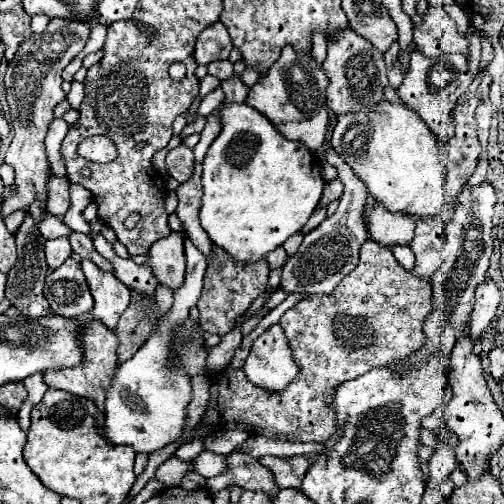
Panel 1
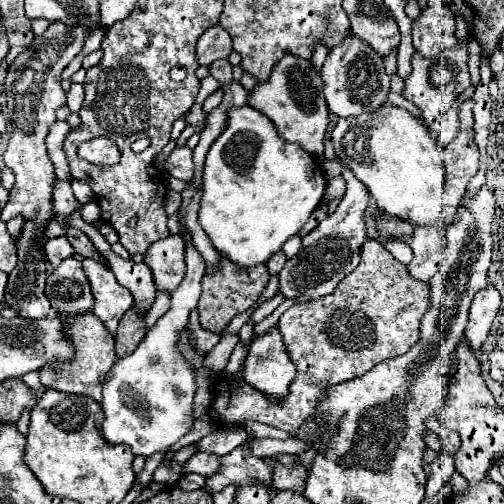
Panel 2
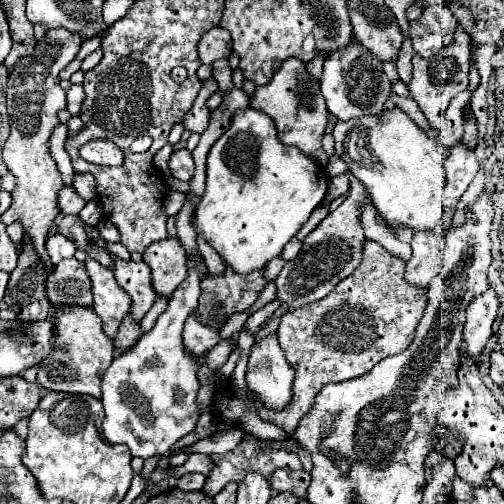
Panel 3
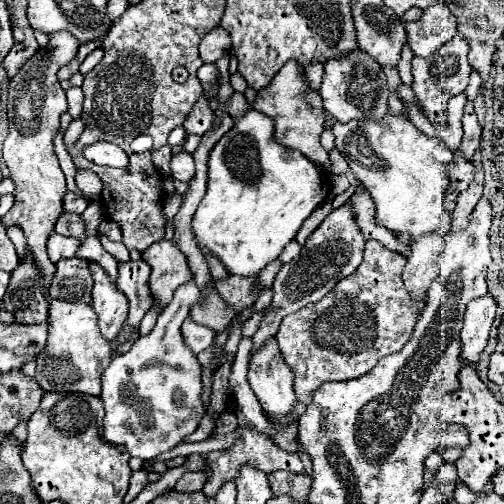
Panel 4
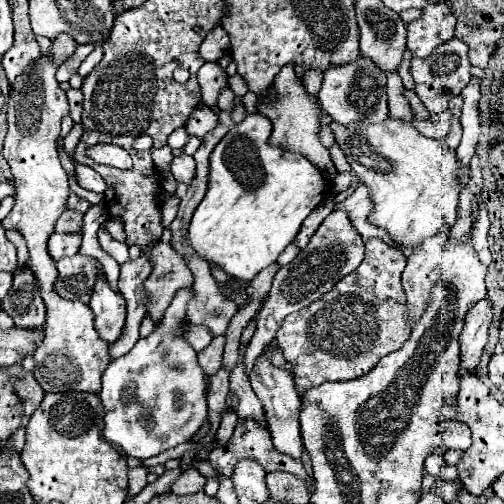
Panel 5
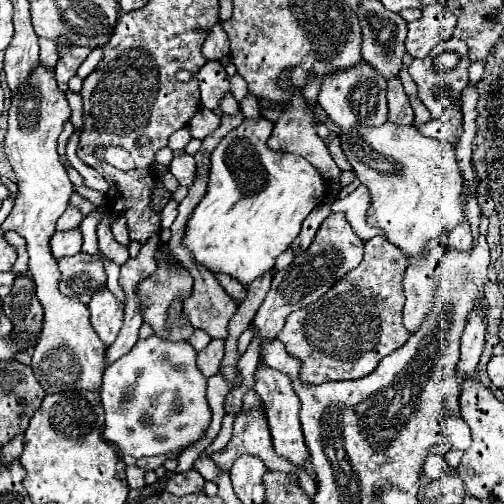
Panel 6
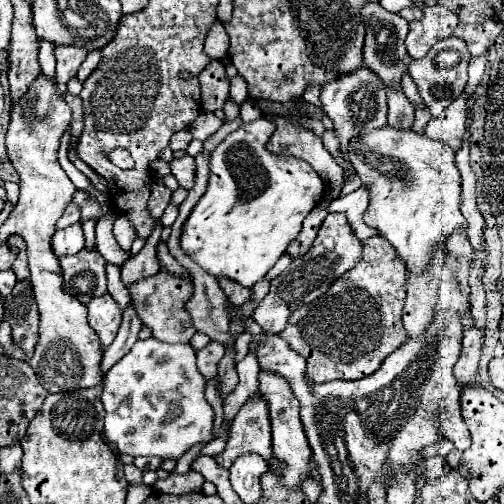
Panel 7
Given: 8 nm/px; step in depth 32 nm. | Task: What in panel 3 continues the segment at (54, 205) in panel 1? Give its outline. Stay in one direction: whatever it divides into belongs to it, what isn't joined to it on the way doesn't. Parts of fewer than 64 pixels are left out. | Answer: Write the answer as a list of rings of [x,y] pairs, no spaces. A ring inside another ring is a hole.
[[[68,186],[60,190],[60,212],[62,214],[80,214],[80,210],[86,206],[86,202]]]

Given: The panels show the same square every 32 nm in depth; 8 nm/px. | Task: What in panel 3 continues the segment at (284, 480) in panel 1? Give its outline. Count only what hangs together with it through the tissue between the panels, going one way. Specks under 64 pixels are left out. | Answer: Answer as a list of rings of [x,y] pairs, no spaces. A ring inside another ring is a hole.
[[[276,470],[270,476],[270,486],[276,494],[280,492],[290,492],[296,498],[304,500],[306,498],[306,490],[310,484],[310,474],[300,470],[300,472],[292,472],[292,470]]]

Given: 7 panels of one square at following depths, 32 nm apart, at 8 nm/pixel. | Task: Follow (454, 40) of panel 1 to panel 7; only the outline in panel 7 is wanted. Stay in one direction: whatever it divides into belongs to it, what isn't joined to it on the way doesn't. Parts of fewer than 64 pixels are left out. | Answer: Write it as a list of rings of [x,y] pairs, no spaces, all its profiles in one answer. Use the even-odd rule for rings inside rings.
[[[440,4],[424,6],[422,10],[424,18],[410,22],[410,32],[406,36],[406,50],[412,58],[424,58],[438,40],[452,36],[458,24],[458,16]]]

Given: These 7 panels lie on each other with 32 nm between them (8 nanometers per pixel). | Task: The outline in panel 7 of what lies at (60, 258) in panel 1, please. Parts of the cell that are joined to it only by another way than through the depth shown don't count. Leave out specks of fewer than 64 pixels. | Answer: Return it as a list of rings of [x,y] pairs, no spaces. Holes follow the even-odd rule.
[[[76,222],[68,228],[56,230],[54,238],[52,238],[52,248],[56,252],[58,258],[66,256],[66,254],[76,254],[84,248],[84,230],[82,230],[82,222]]]

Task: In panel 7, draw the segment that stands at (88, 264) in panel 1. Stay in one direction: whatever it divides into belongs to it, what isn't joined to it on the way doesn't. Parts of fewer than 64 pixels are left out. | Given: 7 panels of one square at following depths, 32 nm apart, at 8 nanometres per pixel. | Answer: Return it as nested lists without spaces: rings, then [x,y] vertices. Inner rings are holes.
[[[110,294],[90,300],[90,304],[88,304],[88,324],[98,334],[102,350],[108,348],[112,344],[112,340],[116,338],[120,322],[122,322],[122,312],[120,312],[118,304],[112,300]]]

